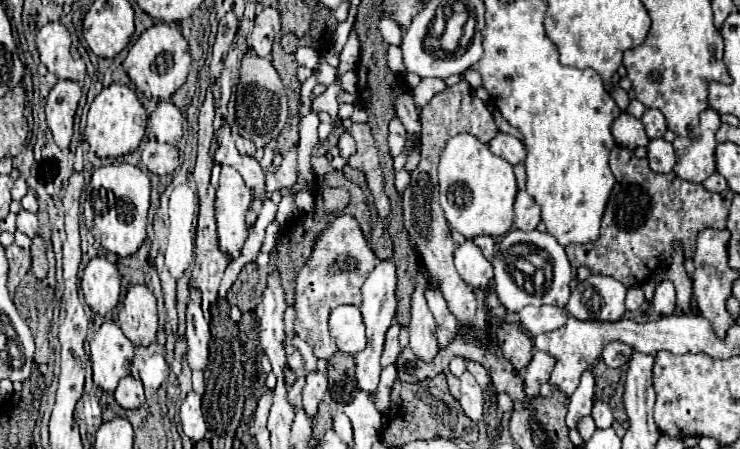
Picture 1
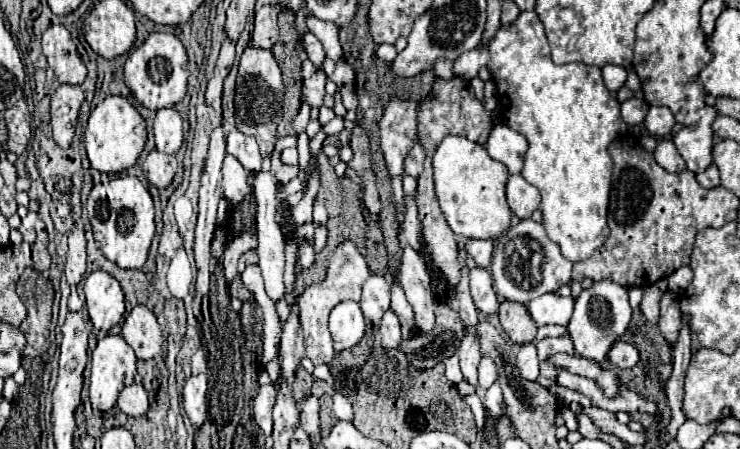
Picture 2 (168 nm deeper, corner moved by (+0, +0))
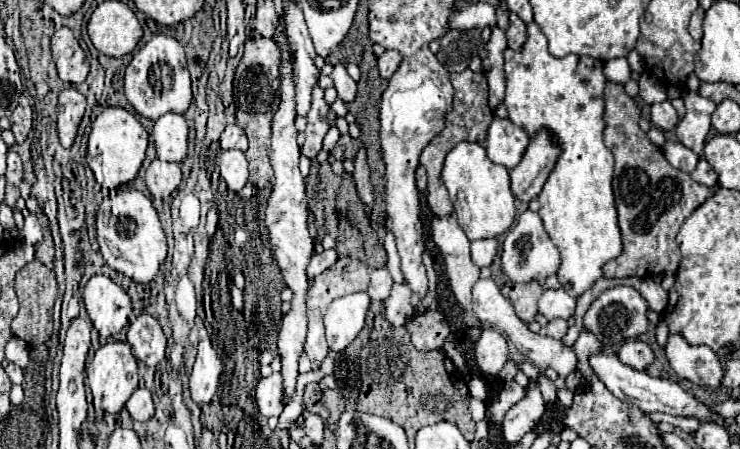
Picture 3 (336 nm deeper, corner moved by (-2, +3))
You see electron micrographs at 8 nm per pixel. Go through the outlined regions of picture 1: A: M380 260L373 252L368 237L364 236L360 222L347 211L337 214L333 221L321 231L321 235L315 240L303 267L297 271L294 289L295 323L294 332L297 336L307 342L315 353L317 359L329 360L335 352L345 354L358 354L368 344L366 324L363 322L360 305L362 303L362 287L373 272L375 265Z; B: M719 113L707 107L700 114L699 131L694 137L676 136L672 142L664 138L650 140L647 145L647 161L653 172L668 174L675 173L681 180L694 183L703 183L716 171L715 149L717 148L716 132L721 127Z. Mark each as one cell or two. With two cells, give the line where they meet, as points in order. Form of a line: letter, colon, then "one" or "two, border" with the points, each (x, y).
A: two, border (359, 307), (351, 304), (341, 304), (329, 314), (327, 325), (330, 336), (338, 350)
B: two, border (672, 143), (676, 156), (672, 172)

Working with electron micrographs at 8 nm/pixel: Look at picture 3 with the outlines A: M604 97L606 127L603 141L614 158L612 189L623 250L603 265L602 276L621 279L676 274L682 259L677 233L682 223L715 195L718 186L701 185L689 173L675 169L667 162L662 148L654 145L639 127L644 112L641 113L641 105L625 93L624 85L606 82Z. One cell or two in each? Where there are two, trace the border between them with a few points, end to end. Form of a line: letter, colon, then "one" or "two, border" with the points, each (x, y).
A: one

